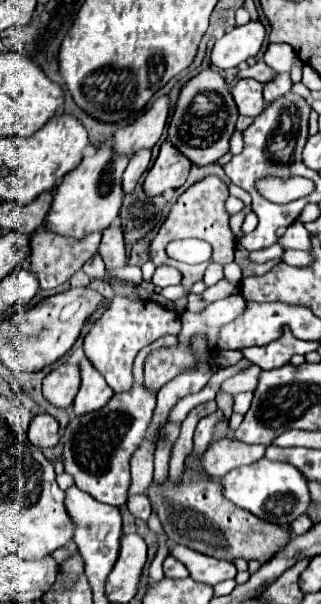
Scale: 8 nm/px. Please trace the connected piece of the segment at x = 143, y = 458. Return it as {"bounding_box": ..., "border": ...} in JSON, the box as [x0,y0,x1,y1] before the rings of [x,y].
{"bounding_box":[129,441,155,497],"border":[[[145,441],[131,457],[129,497],[147,493],[153,481],[153,451],[155,451],[155,441]]]}

